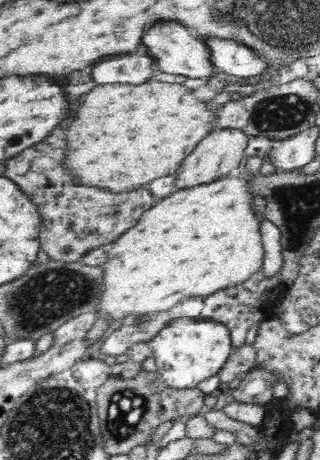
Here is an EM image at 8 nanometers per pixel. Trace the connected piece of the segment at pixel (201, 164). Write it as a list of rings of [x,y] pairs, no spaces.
[[[217,129],[183,161],[175,174],[175,191],[198,187],[219,180],[243,166],[249,137],[235,129]]]

